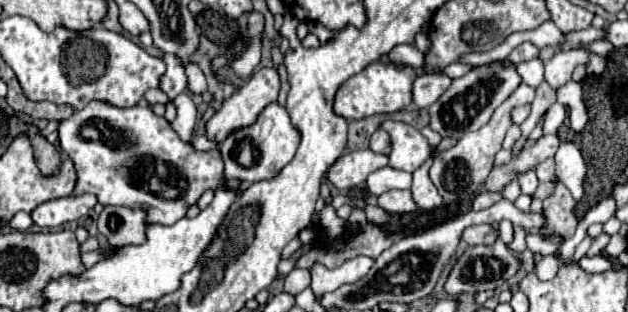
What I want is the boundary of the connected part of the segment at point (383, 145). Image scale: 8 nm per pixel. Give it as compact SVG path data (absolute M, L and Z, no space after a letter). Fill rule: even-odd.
M376 130L370 138L370 150L380 154L390 154L390 136L386 130Z

